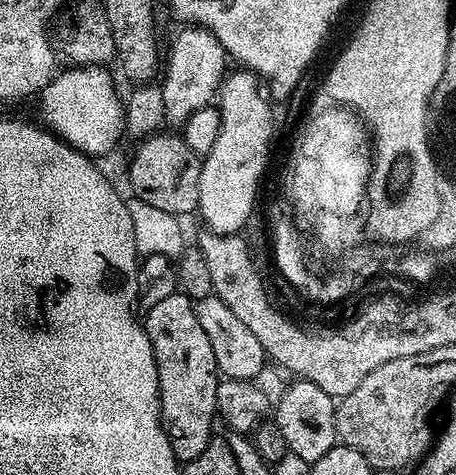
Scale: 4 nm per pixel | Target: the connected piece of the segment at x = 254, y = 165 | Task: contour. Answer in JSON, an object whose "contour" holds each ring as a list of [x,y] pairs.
{"contour":[[[246,68],[236,71],[224,77],[217,91],[221,128],[217,140],[213,140],[213,148],[202,159],[197,214],[203,217],[207,225],[204,227],[213,234],[239,234],[249,216],[256,213],[255,197],[259,194],[259,181],[267,170],[271,133],[275,130],[275,122],[271,119],[272,103],[260,79]]]}

